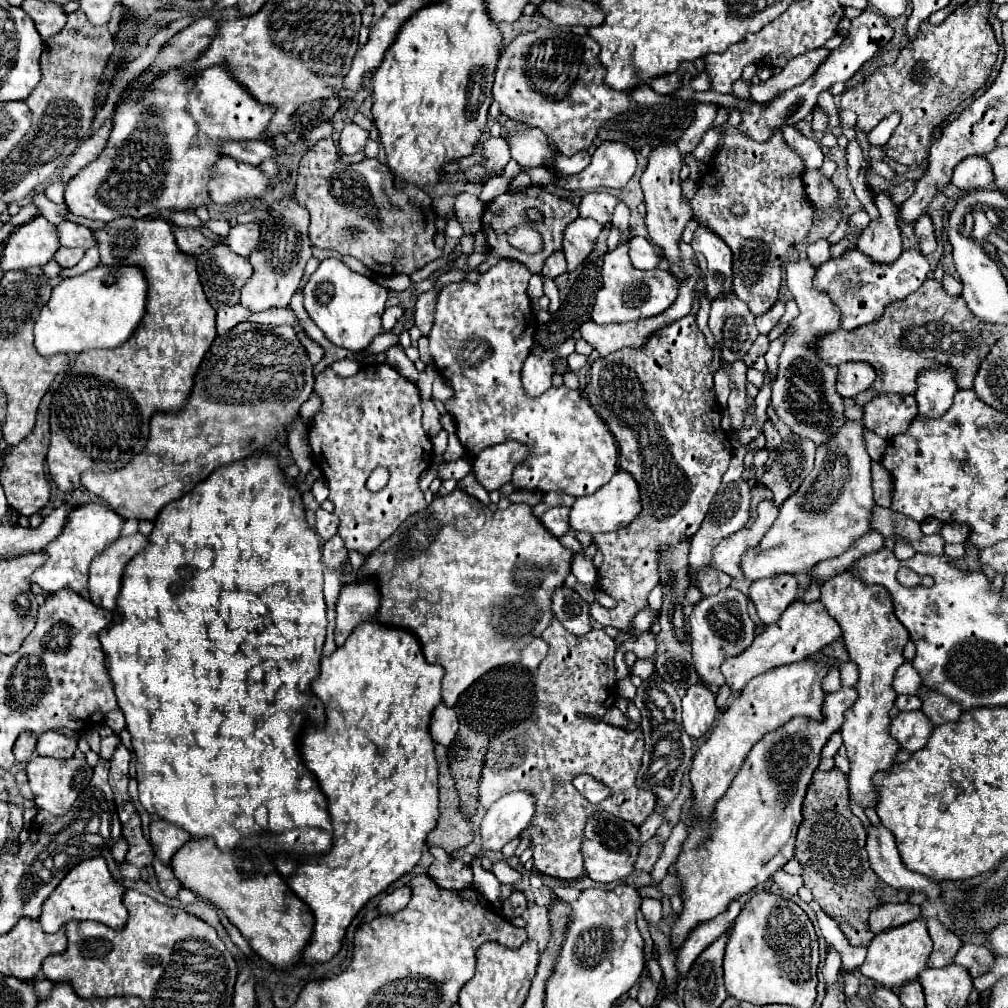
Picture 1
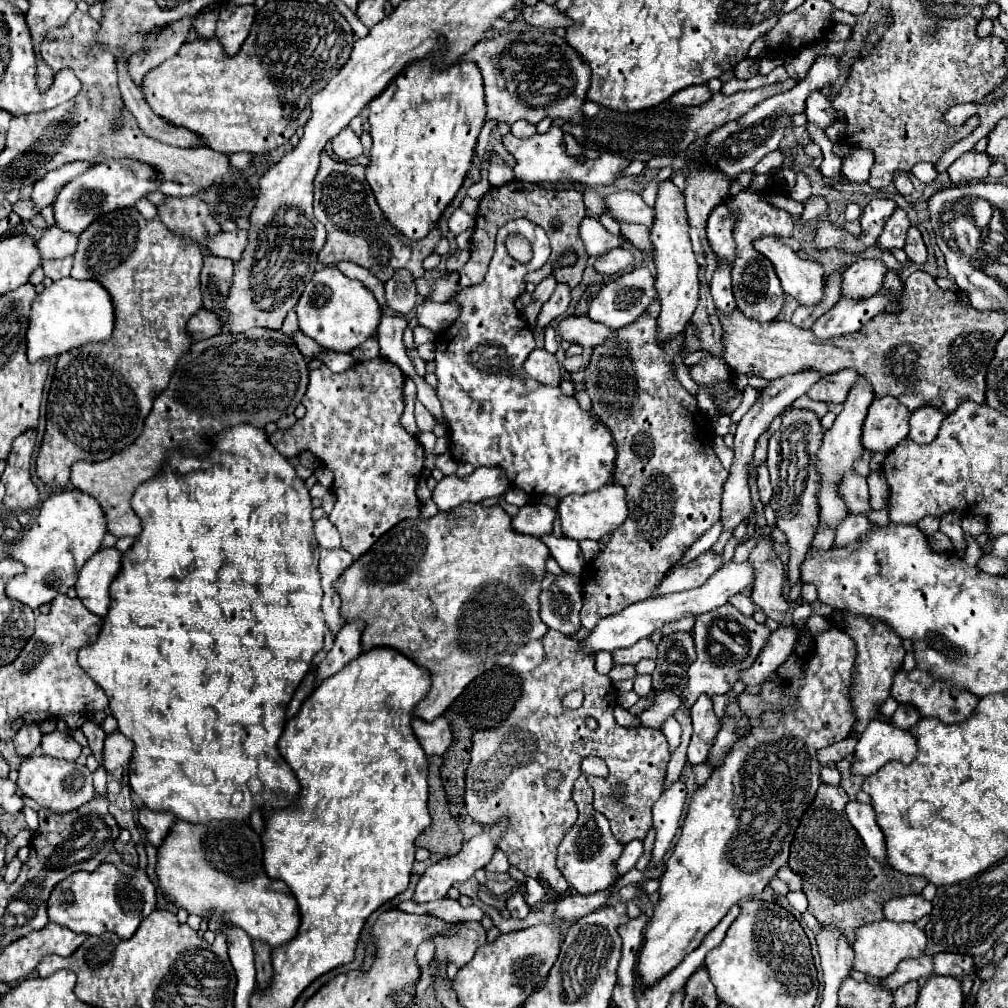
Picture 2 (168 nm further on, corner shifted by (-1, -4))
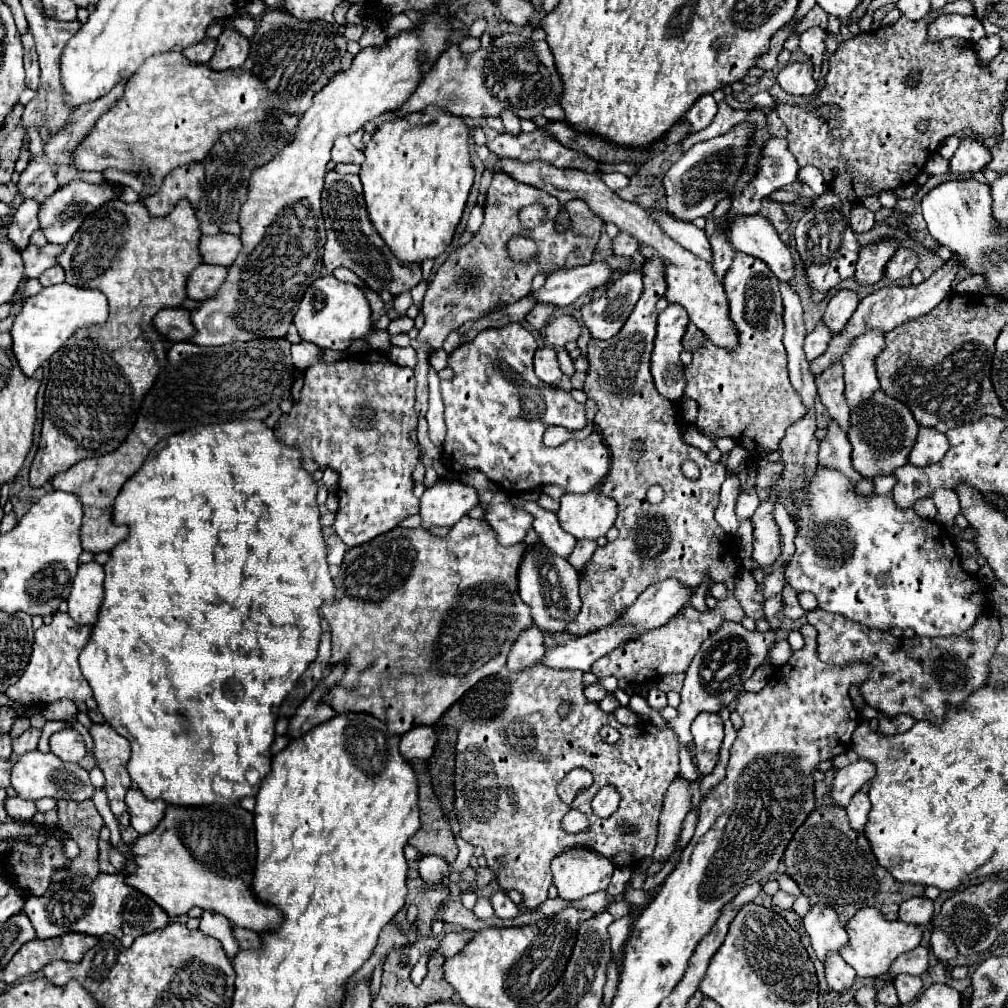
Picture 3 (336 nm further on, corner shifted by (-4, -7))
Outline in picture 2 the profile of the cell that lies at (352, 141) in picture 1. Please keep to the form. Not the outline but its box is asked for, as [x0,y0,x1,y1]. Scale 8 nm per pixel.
[333,127,363,159]

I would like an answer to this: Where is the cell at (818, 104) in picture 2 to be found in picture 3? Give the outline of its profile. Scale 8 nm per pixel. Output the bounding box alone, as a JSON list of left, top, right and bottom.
[776,62,816,96]

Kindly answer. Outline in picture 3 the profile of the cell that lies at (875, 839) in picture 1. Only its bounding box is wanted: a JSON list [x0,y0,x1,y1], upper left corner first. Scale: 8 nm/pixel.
[846,790,870,832]

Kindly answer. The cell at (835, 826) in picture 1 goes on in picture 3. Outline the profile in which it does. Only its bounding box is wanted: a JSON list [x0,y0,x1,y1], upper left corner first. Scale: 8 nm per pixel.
[784,806,924,924]

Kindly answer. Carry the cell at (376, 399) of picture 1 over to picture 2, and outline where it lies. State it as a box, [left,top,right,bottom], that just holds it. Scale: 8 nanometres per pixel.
[269,357,425,559]

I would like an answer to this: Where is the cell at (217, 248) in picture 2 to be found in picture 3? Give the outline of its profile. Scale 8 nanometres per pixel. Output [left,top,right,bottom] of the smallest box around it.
[198,234,240,266]

